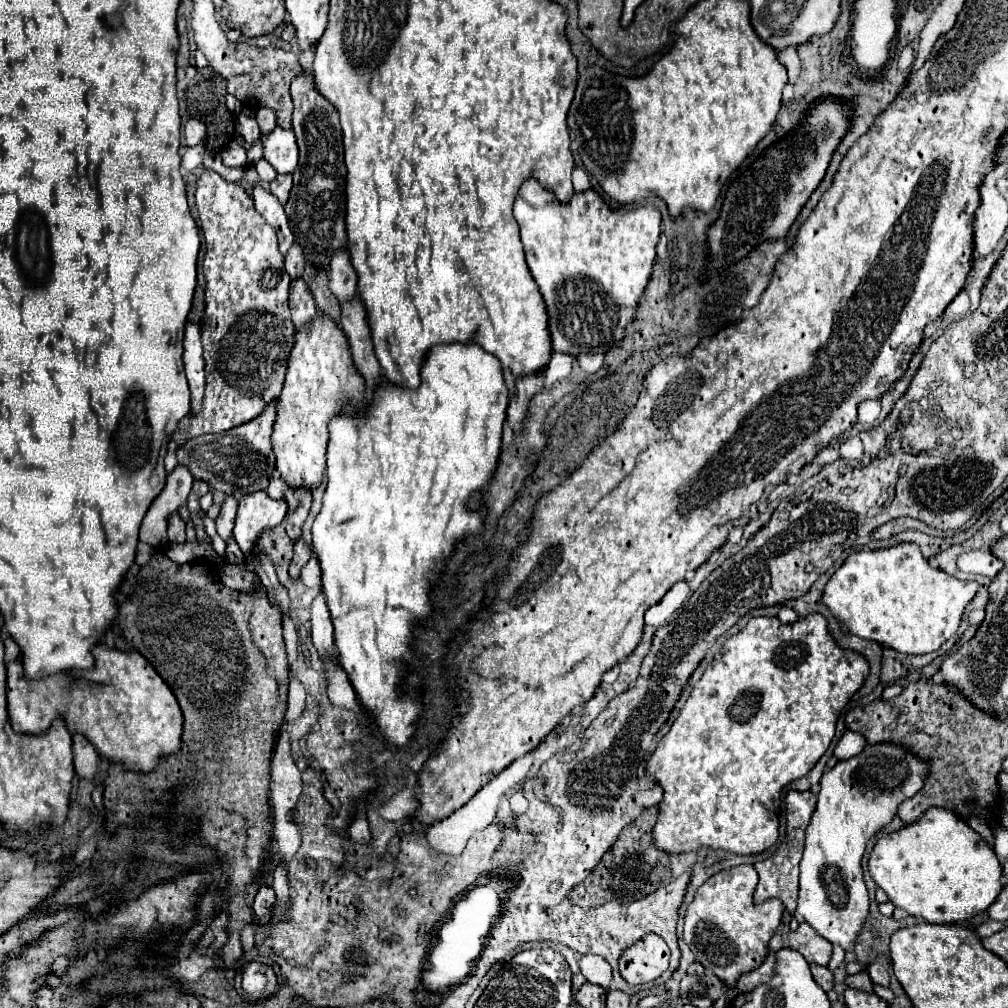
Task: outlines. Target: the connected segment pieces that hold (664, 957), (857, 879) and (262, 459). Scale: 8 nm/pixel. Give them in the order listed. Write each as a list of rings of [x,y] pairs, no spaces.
[[[656,934],[642,936],[632,948],[622,952],[618,960],[620,976],[632,986],[646,984],[656,980],[666,968],[670,960],[670,948]]]
[[[868,744],[858,756],[842,760],[834,768],[824,772],[820,780],[818,804],[806,828],[806,846],[800,862],[800,896],[796,912],[828,942],[838,944],[844,950],[854,950],[856,936],[862,928],[864,918],[868,916],[870,904],[860,866],[866,842],[894,818],[900,802],[912,798],[924,786],[926,778],[928,760],[912,756],[908,748],[900,748],[898,744]]]
[[[268,404],[268,408],[264,408],[264,412],[256,416],[256,420],[250,420],[248,424],[240,424],[222,434],[210,434],[210,436],[200,436],[190,440],[186,446],[176,450],[178,462],[188,466],[194,478],[206,480],[210,488],[222,490],[226,494],[234,494],[236,498],[242,498],[244,494],[250,494],[256,490],[264,490],[268,486],[266,474],[270,480],[274,470],[274,456],[270,446],[274,420],[276,420],[276,408],[274,404]]]

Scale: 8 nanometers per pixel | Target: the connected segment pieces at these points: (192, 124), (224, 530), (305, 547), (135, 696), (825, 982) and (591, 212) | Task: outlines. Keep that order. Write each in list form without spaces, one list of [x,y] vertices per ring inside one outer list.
[[[190,118],[186,124],[184,124],[184,138],[186,138],[186,144],[188,146],[196,146],[196,144],[202,144],[204,142],[204,136],[206,136],[206,128],[200,120],[196,118]]]
[[[228,496],[222,502],[222,510],[216,518],[216,532],[218,536],[222,536],[224,540],[228,540],[232,536],[234,530],[234,516],[236,516],[236,508],[238,508],[238,500],[234,496]]]
[[[300,536],[300,538],[294,542],[294,558],[292,558],[292,564],[290,564],[290,576],[292,576],[292,578],[298,578],[298,576],[300,576],[300,570],[302,570],[302,566],[310,560],[310,556],[312,556],[310,544]]]
[[[96,644],[92,648],[96,656],[96,666],[90,670],[70,670],[64,674],[52,674],[48,678],[28,678],[24,674],[22,662],[14,660],[8,664],[8,714],[10,724],[18,734],[42,734],[48,730],[56,716],[64,716],[66,726],[72,734],[84,734],[96,750],[112,762],[122,762],[134,772],[150,772],[154,766],[180,750],[182,736],[182,712],[176,702],[176,696],[158,676],[158,672],[148,664],[140,652],[122,652],[110,650],[106,644]]]
[[[810,964],[810,972],[812,972],[812,978],[816,980],[816,984],[818,984],[824,992],[830,992],[830,990],[832,990],[832,986],[834,986],[834,976],[832,976],[830,968]]]
[[[532,176],[516,194],[514,218],[520,226],[520,238],[530,274],[546,304],[552,348],[578,356],[580,352],[588,352],[592,348],[606,352],[618,344],[624,338],[626,326],[634,318],[636,304],[652,274],[656,244],[660,238],[660,210],[654,204],[612,208],[592,188],[576,192],[568,204],[560,204],[556,196],[542,188]]]

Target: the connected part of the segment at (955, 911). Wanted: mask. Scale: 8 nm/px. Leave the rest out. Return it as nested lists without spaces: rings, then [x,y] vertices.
[[[930,808],[924,812],[924,816],[920,816],[920,820],[906,824],[898,832],[882,836],[874,844],[868,870],[896,908],[902,908],[916,918],[924,918],[930,924],[954,924],[970,920],[972,916],[982,914],[1002,892],[1002,866],[994,850],[962,818],[946,808]]]

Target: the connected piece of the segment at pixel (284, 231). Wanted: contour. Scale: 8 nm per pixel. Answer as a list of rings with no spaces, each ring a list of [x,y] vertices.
[[[254,184],[254,192],[252,192],[252,198],[254,198],[254,204],[256,204],[256,210],[266,218],[266,222],[276,230],[278,234],[278,244],[280,244],[280,252],[286,254],[288,248],[292,246],[294,242],[294,236],[292,236],[292,230],[290,230],[290,224],[288,224],[288,216],[284,212],[284,206],[278,202],[278,198],[264,190],[260,184]]]

